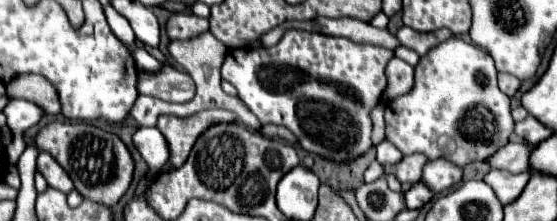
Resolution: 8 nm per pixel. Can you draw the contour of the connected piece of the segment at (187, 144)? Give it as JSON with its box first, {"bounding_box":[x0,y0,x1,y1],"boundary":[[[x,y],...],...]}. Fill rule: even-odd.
{"bounding_box":[157,109,237,167],"boundary":[[[211,109],[200,112],[200,115],[191,117],[174,117],[172,115],[161,115],[157,120],[157,129],[165,135],[167,147],[169,147],[169,163],[175,167],[181,167],[197,141],[197,135],[201,135],[203,127],[209,127],[213,119],[219,121],[237,121],[237,117],[231,111],[222,109]]]}

